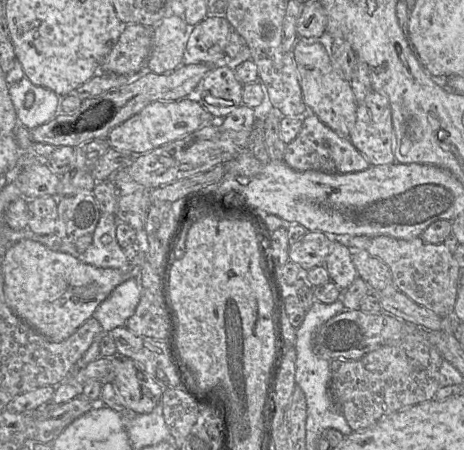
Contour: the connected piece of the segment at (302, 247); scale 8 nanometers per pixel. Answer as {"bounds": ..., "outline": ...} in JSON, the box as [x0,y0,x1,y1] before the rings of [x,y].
{"bounds":[289,231,333,273],"outline":[[[307,231],[295,244],[289,247],[289,260],[299,266],[302,273],[323,265],[330,252],[333,238],[320,231]]]}

